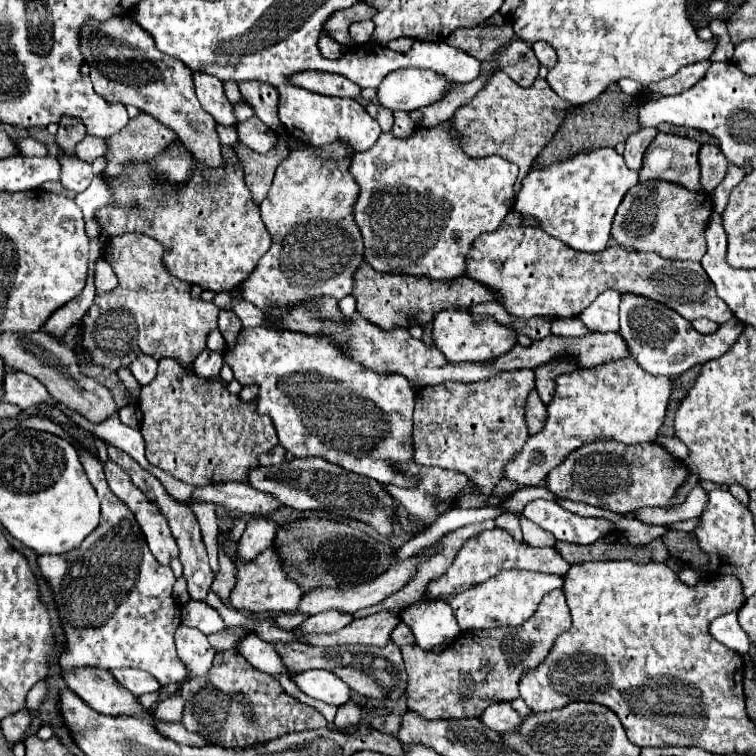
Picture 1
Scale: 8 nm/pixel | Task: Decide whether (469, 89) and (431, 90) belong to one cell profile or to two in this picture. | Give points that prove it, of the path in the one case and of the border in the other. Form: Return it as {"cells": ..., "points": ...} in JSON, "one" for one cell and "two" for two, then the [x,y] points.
{"cells":"two","points":[[409,113],[440,100],[451,87],[451,84]]}

